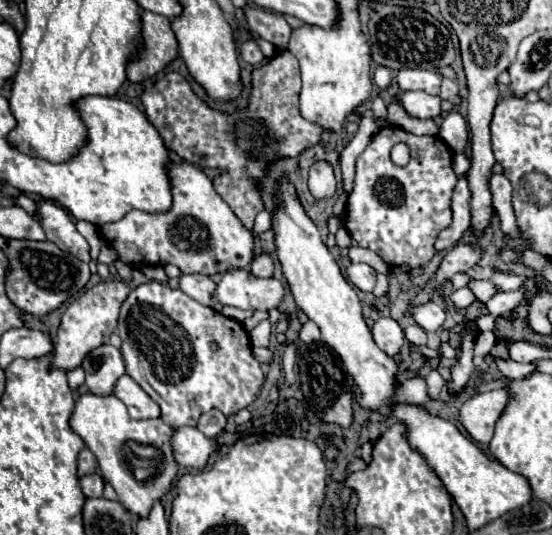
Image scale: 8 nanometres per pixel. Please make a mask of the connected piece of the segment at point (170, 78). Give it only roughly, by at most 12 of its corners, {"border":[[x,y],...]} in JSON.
{"border":[[284,50],[252,72],[250,104],[208,108],[178,72],[142,94],[186,162],[226,172],[216,192],[252,228],[254,180],[318,144]]}

